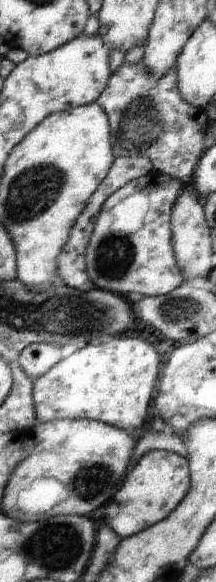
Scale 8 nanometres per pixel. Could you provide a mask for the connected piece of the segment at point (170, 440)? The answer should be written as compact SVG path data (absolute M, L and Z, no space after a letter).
M168 430L161 432L147 432L145 433L145 436L143 436L143 438L141 438L134 446L131 462L129 462L129 466L127 466L127 472L125 472L125 474L127 475L131 472L131 470L133 470L133 466L139 462L139 458L141 458L141 456L153 450L177 453L179 456L183 456L183 458L186 459L189 456L187 445L183 442L183 440L181 440L181 438L179 438L179 436L177 436L177 434L173 434Z

